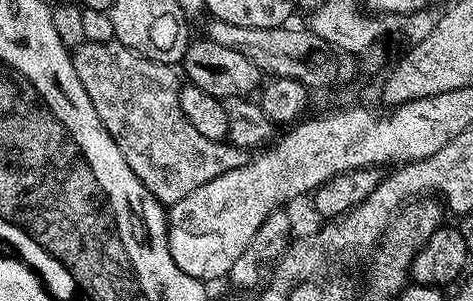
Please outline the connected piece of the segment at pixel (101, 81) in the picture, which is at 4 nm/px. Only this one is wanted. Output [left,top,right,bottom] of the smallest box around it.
[72,40,248,206]

